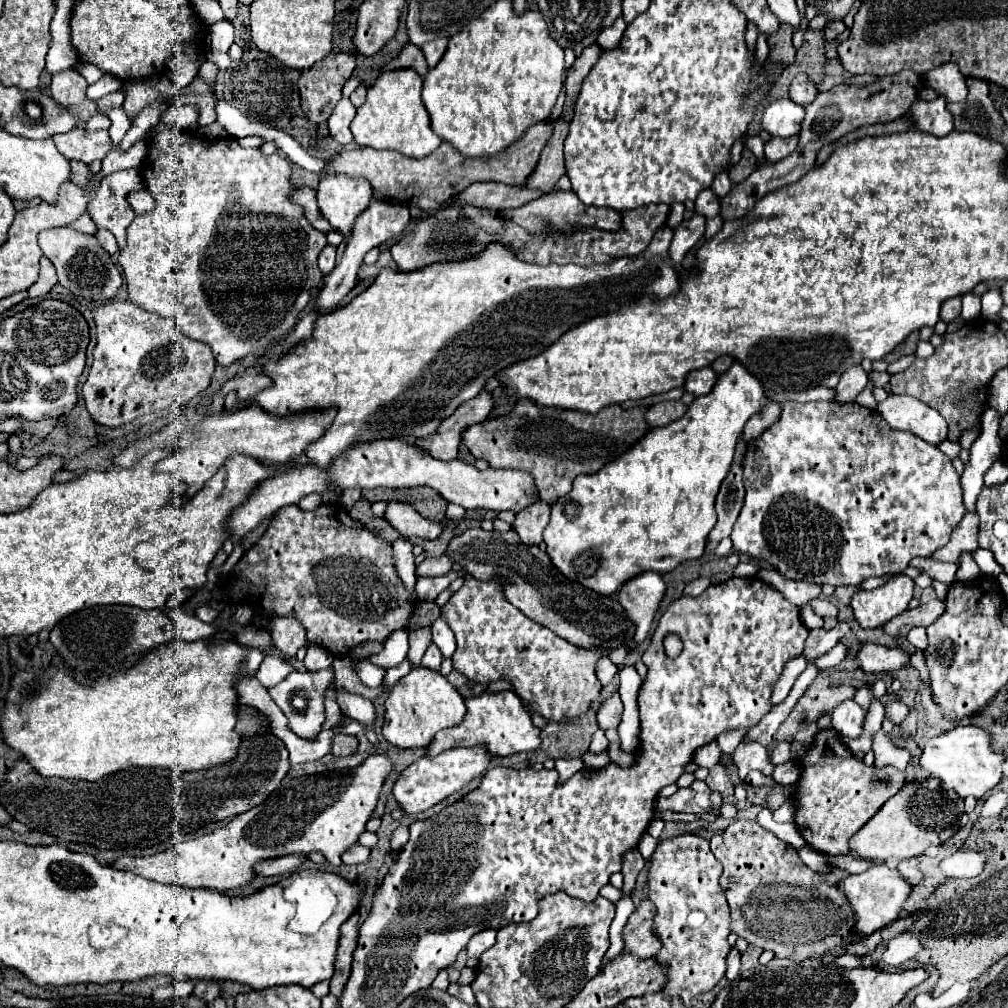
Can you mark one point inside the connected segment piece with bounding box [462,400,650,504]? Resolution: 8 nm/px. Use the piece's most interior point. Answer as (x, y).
(554, 445)

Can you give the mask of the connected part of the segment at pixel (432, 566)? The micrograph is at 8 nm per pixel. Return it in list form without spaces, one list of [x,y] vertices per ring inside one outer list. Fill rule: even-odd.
[[[440,556],[440,558],[424,558],[420,564],[418,564],[418,576],[442,576],[442,574],[448,574],[452,570],[452,562],[446,558],[446,556]]]

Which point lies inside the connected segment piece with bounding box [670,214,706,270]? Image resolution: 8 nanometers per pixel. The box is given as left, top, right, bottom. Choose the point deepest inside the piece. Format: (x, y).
(686, 237)

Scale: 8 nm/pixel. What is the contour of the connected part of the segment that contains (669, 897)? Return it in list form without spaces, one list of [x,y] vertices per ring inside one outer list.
[[[684,834],[672,840],[664,840],[658,844],[648,872],[648,898],[656,904],[658,912],[654,918],[654,932],[662,938],[662,950],[656,954],[660,962],[668,962],[670,966],[670,982],[662,990],[664,994],[678,996],[682,990],[690,990],[694,996],[712,990],[718,980],[726,974],[726,956],[730,952],[728,934],[730,934],[730,910],[726,896],[718,884],[722,874],[722,864],[710,852],[708,840],[696,834]]]

